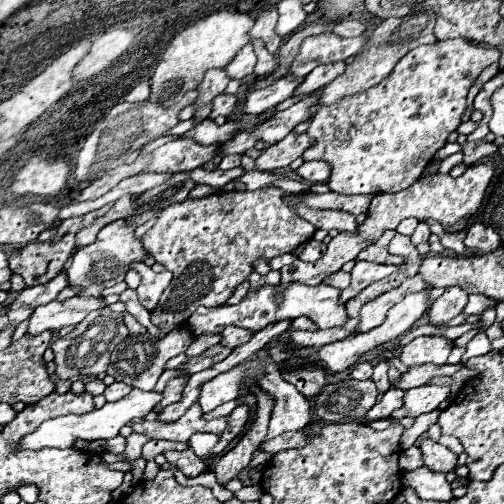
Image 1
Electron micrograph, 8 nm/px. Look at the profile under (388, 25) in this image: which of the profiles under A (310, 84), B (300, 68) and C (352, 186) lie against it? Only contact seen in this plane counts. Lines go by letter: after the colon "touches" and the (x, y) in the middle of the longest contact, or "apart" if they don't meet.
A: touches (334, 78)
B: touches (361, 51)
C: touches (377, 83)

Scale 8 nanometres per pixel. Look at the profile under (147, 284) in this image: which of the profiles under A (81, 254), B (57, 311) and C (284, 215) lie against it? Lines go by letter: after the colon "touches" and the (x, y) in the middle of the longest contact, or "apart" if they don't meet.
A: touches (136, 261)
B: apart
C: touches (165, 287)

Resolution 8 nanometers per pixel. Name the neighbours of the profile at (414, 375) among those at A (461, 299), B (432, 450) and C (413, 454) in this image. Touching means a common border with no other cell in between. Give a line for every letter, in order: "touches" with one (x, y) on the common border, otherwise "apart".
A: apart
B: apart
C: apart

